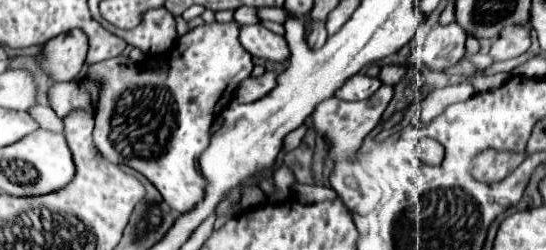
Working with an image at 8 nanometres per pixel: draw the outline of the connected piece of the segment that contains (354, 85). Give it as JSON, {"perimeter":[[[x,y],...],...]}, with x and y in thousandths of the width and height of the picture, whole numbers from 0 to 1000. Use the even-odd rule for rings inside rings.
{"perimeter":[[[647,300],[615,364],[614,384],[632,404],[661,404],[661,396],[676,396],[694,348],[698,348],[694,316],[672,300]]]}

